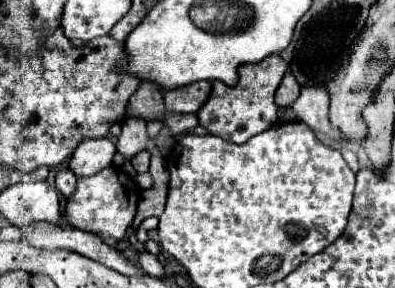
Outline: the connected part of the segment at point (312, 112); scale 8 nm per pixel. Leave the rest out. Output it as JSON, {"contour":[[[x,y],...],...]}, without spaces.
{"contour":[[[302,87],[300,97],[292,105],[292,109],[296,111],[298,119],[306,123],[312,131],[322,133],[340,145],[338,131],[332,129],[328,121],[328,101],[330,97],[324,87]]]}

